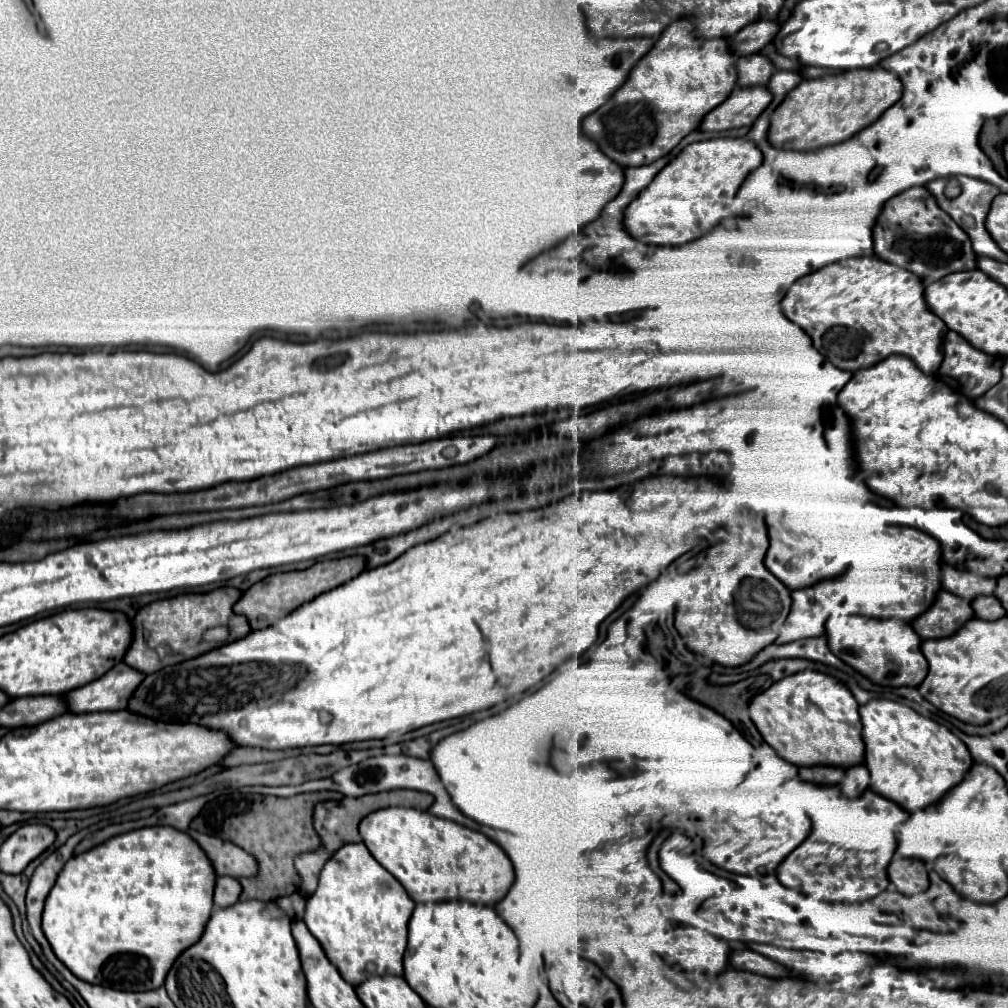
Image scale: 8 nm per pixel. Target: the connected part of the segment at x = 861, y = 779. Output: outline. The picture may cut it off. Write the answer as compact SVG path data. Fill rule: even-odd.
M855 764L845 768L845 778L839 784L841 792L847 798L857 798L861 792L865 792L869 788L869 772L863 764Z

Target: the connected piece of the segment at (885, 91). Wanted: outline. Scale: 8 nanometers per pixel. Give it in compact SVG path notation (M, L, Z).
M881 68L853 70L817 80L803 80L779 104L779 116L771 120L767 140L779 150L817 150L839 144L873 124L901 96L901 80Z

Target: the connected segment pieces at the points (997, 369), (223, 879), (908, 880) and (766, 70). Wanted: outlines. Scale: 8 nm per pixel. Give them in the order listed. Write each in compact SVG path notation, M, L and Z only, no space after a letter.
M949 330L947 336L945 336L943 356L945 356L945 360L943 360L937 376L939 376L941 380L945 380L945 382L949 382L949 380L947 380L947 376L949 376L953 382L957 382L957 388L959 388L963 394L969 396L969 400L985 394L985 392L987 392L991 386L995 386L995 384L1001 380L1001 376L1003 376L1003 372L1001 372L1003 358L1001 358L1001 356L991 356L991 354L979 352L979 350L973 348L961 334L957 334L957 332L953 332L953 330Z
M219 876L217 878L215 898L213 898L217 908L225 908L229 904L235 904L239 894L241 894L241 884L235 878L231 878L231 876Z
M895 858L889 864L889 880L901 894L919 894L929 888L929 874L921 860Z
M751 54L743 56L735 64L735 84L741 88L751 88L751 86L765 86L773 74L773 64L761 56L761 54Z

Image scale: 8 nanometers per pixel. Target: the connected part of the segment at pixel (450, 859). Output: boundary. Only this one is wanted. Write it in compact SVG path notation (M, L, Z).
M383 808L365 816L359 824L359 832L371 856L403 884L407 894L417 904L455 898L455 900L495 906L513 884L513 866L507 854L481 832L473 832L451 820L441 820L413 808Z

